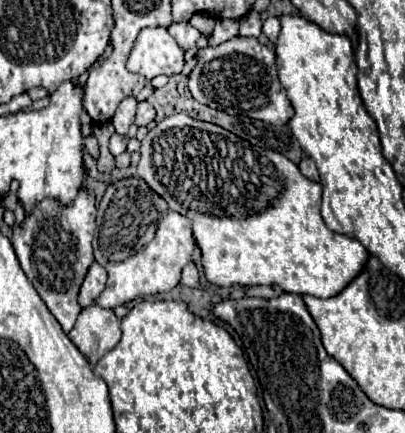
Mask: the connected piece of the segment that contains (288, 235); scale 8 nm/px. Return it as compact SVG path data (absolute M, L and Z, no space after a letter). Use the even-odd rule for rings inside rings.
M186 113L170 115L160 121L142 141L142 159L138 175L166 199L170 209L192 221L194 239L202 249L202 265L206 279L220 287L252 287L268 285L284 293L334 297L338 295L366 265L368 251L360 241L332 233L320 215L322 185L306 179L298 165L276 151L260 149L234 133L204 121L196 121Z

